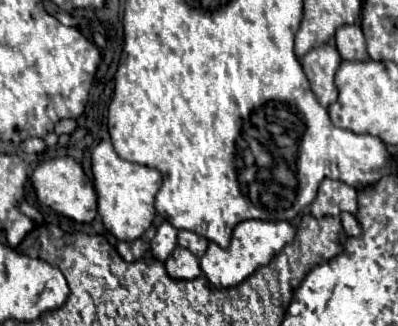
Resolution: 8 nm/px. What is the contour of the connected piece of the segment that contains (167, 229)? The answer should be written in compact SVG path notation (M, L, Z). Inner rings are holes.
M163 222L159 228L157 228L157 234L155 238L149 242L151 246L151 252L157 260L165 262L165 258L169 258L169 254L173 252L173 248L177 246L177 228L171 226L169 222Z

